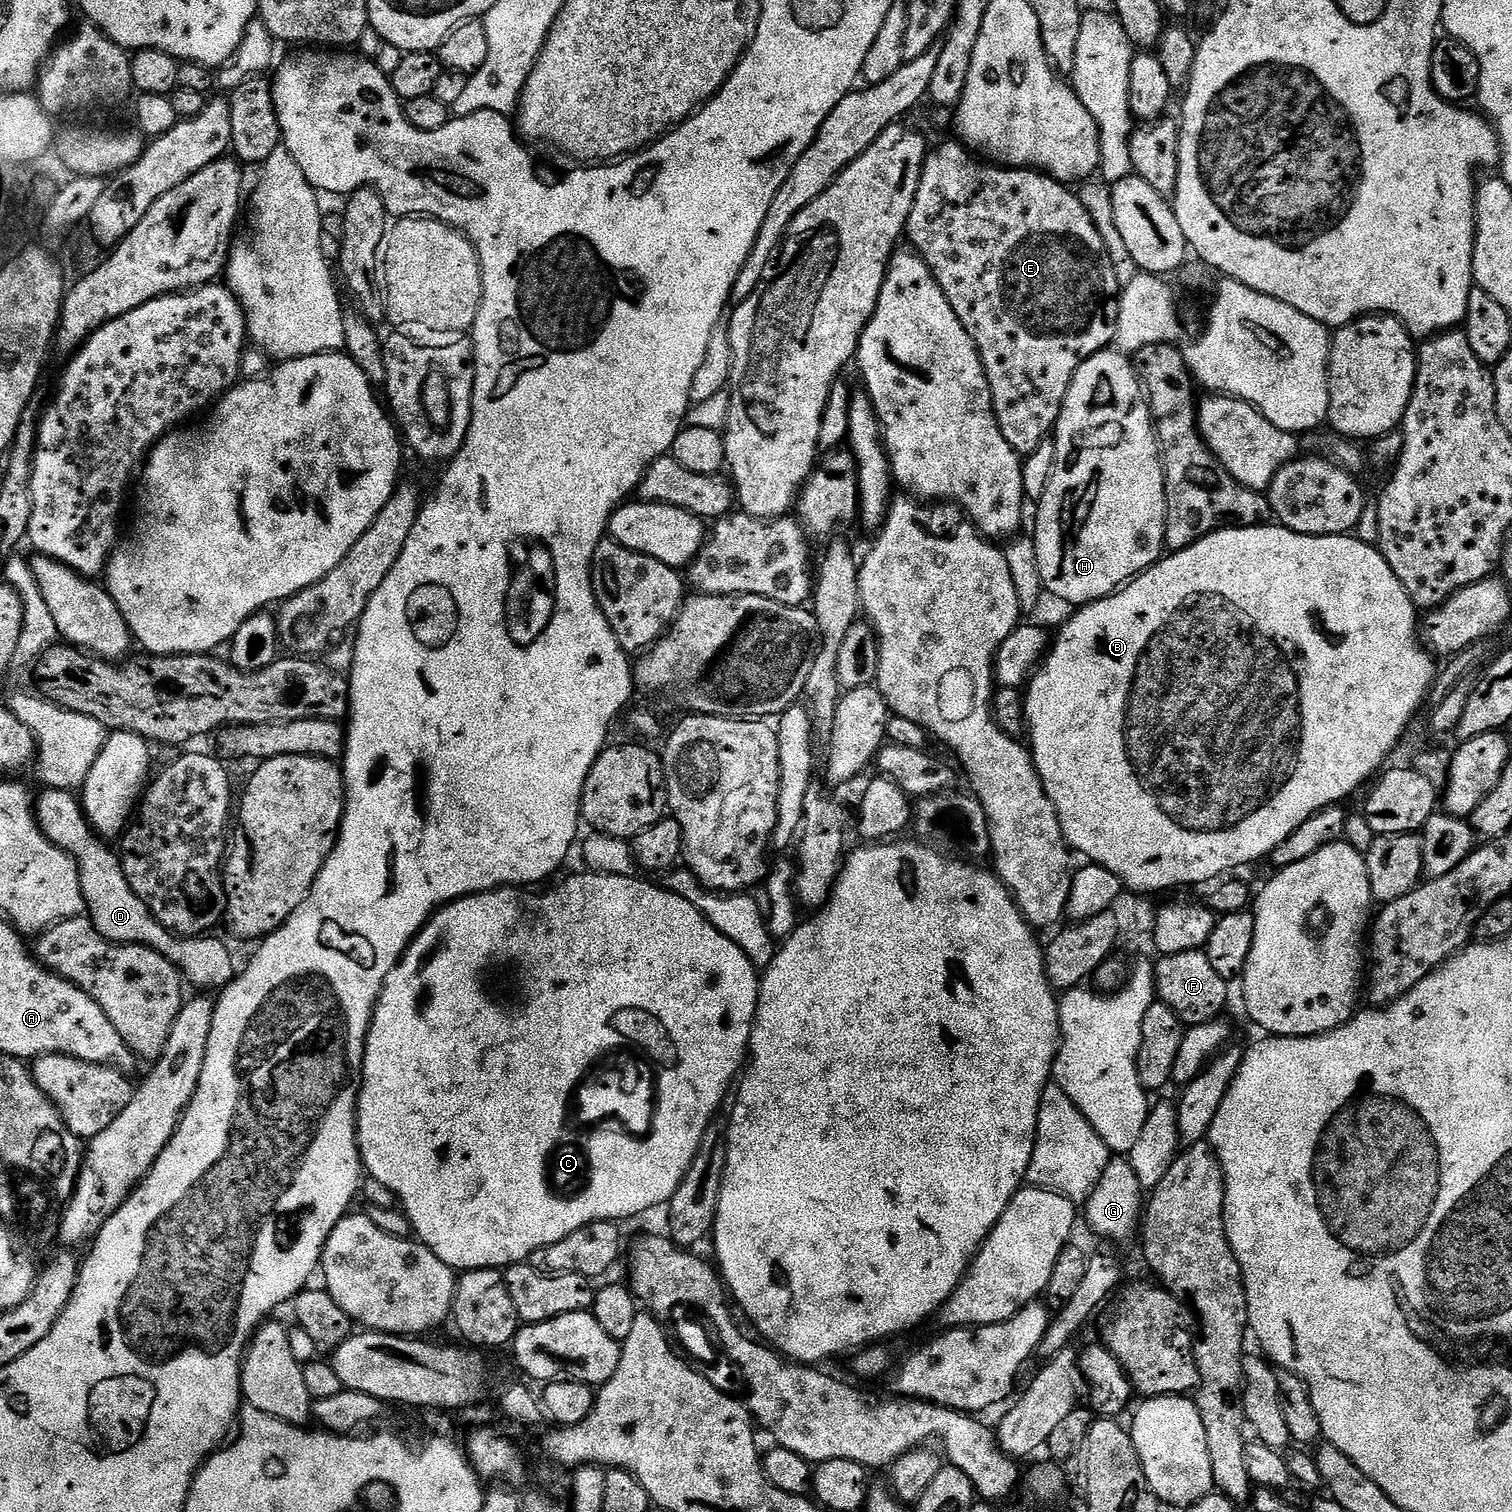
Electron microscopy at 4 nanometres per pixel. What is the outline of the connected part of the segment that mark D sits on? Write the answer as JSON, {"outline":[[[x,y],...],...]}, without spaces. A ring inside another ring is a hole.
{"outline":[[[48,788],[44,791],[34,804],[36,820],[48,840],[75,857],[86,914],[104,940],[113,944],[142,944],[156,950],[179,969],[187,983],[189,981],[194,987],[200,988],[196,990],[220,990],[231,984],[234,966],[227,946],[215,936],[180,937],[165,930],[153,917],[148,904],[130,889],[119,855],[96,835],[79,799],[75,799],[75,795],[67,789]]]}

